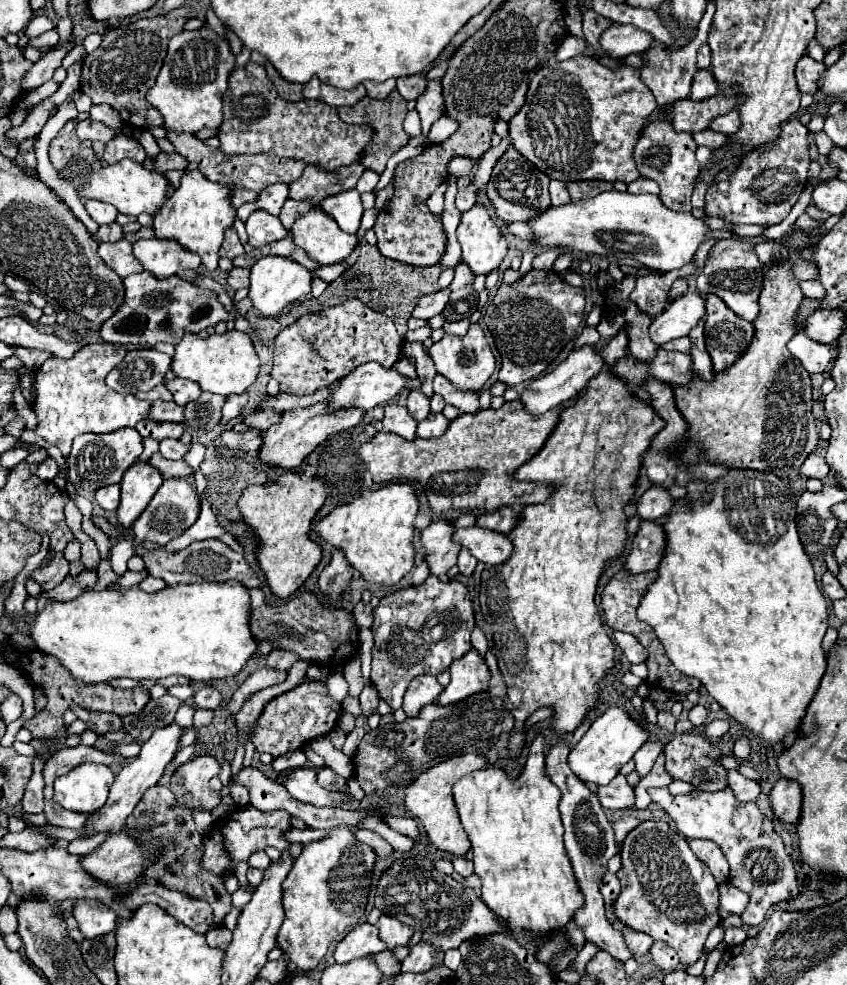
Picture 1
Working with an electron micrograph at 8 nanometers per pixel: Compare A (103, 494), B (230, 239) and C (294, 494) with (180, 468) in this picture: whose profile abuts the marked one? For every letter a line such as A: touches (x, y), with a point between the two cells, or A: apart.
A: apart
B: apart
C: apart

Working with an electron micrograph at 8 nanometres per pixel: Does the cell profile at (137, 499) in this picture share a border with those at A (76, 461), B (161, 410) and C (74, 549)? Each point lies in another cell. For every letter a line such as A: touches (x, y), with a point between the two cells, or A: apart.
A: touches (125, 471)
B: apart
C: apart

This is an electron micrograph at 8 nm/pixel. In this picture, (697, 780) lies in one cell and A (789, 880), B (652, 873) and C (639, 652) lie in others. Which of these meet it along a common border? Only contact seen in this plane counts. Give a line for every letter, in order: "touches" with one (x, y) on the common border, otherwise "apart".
A: touches (711, 791)
B: apart
C: apart

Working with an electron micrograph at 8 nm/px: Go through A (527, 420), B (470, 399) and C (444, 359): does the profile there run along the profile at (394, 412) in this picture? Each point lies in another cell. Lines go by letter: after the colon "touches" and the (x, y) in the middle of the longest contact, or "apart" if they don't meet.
A: touches (399, 435)
B: apart
C: apart

